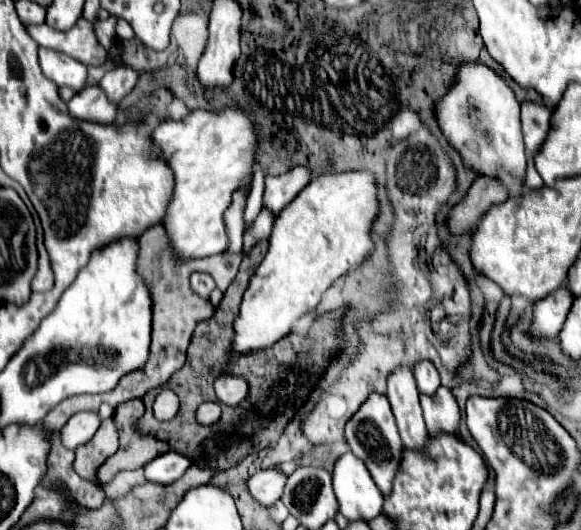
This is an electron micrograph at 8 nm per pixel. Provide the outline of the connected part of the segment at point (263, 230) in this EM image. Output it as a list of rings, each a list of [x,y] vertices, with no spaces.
[[[261,211],[257,215],[257,219],[253,221],[251,229],[245,233],[245,243],[243,243],[243,255],[247,255],[259,241],[265,241],[271,233],[271,227],[273,227],[273,217],[269,211]]]

